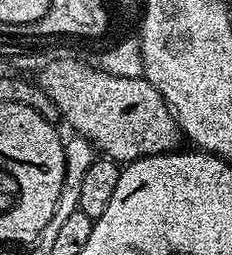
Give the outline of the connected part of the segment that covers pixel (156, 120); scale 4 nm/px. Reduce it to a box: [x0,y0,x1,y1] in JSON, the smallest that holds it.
[38,58,181,164]

